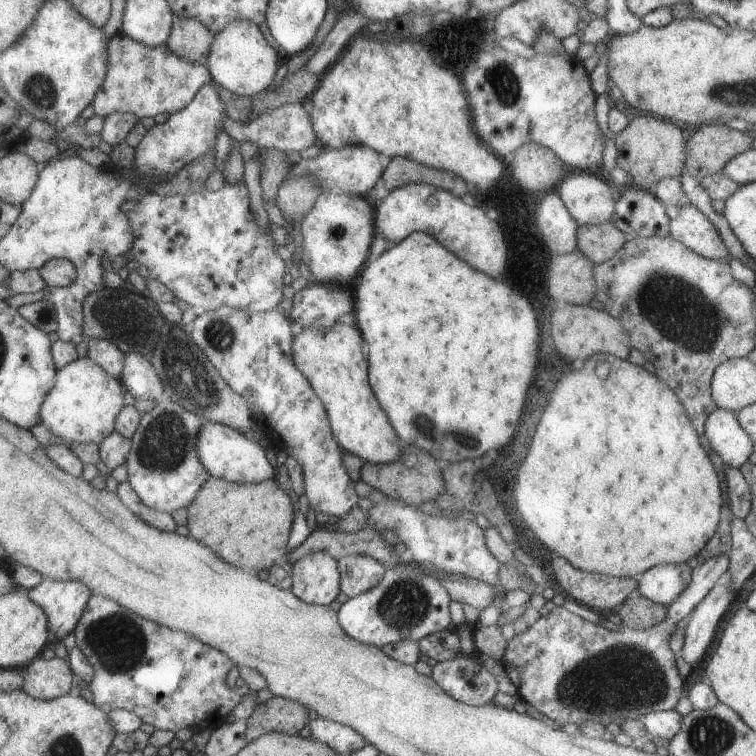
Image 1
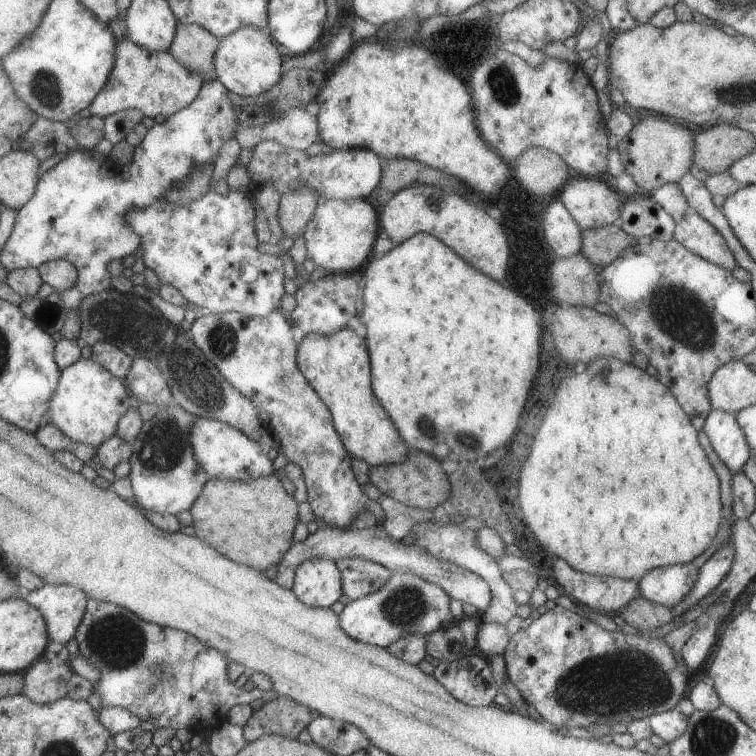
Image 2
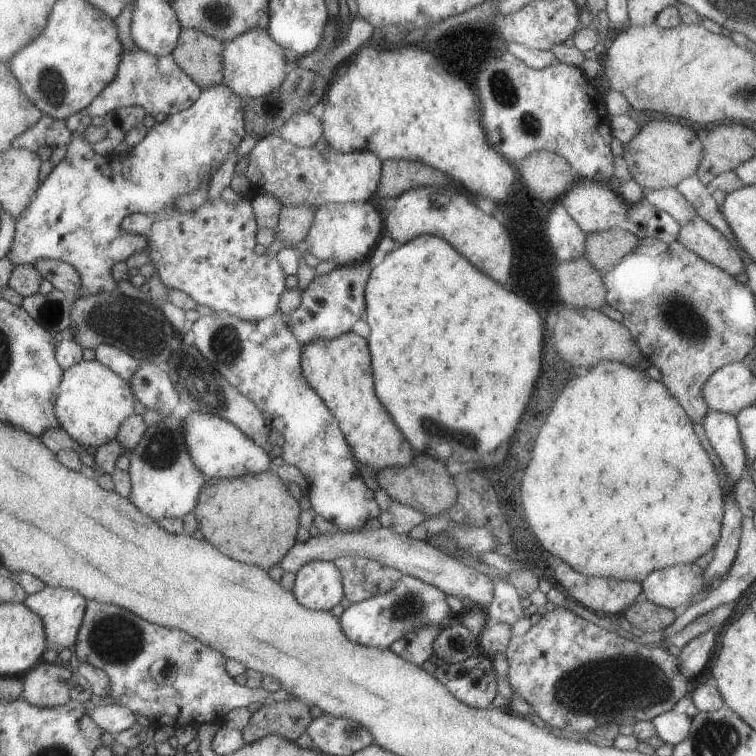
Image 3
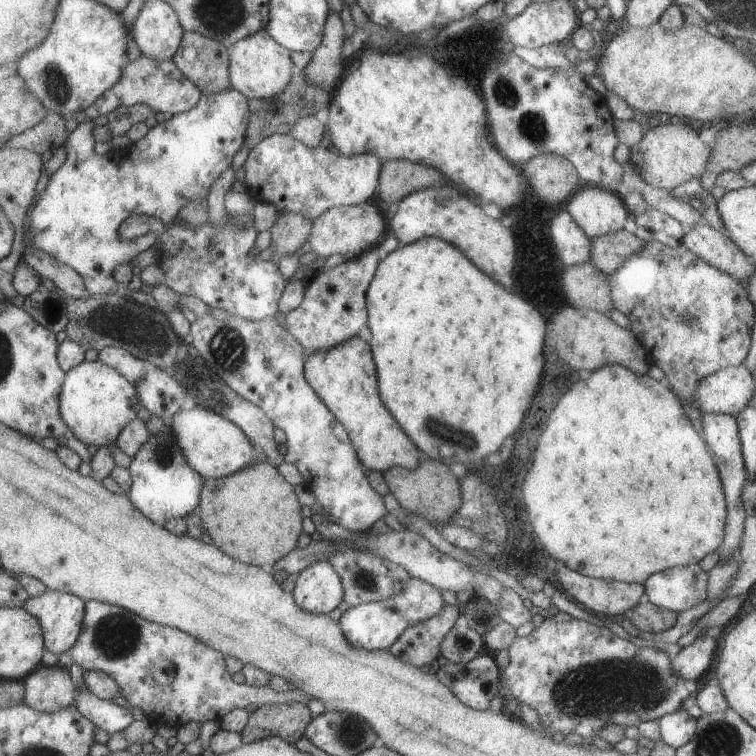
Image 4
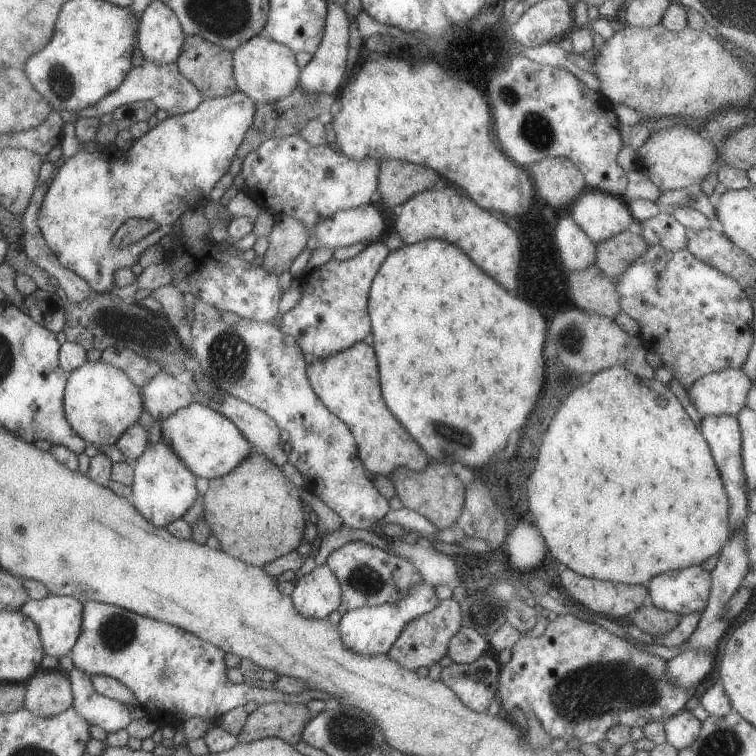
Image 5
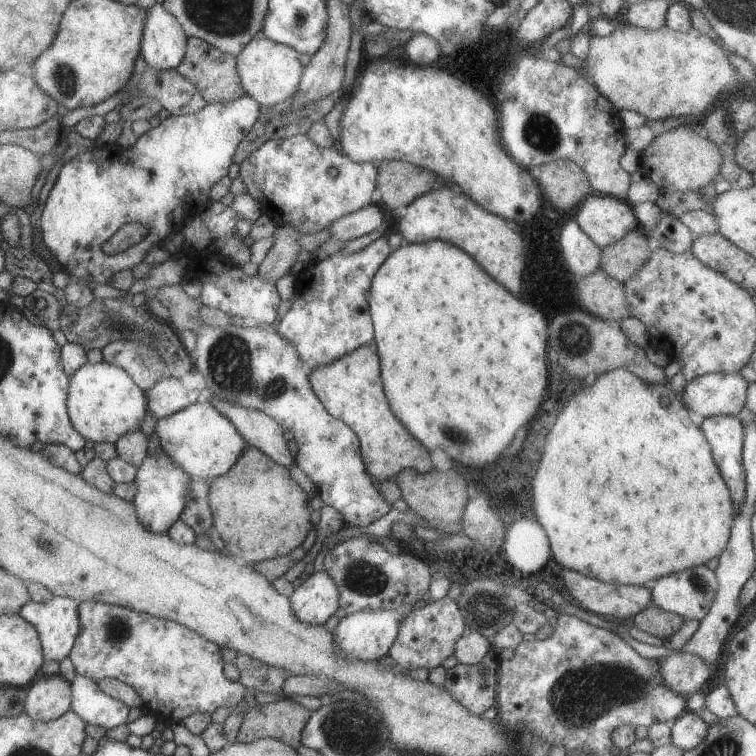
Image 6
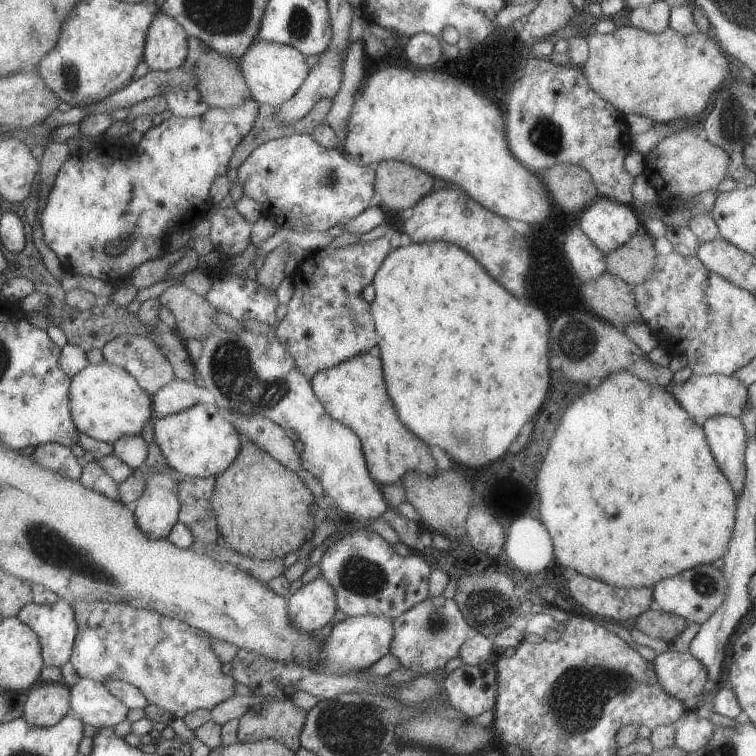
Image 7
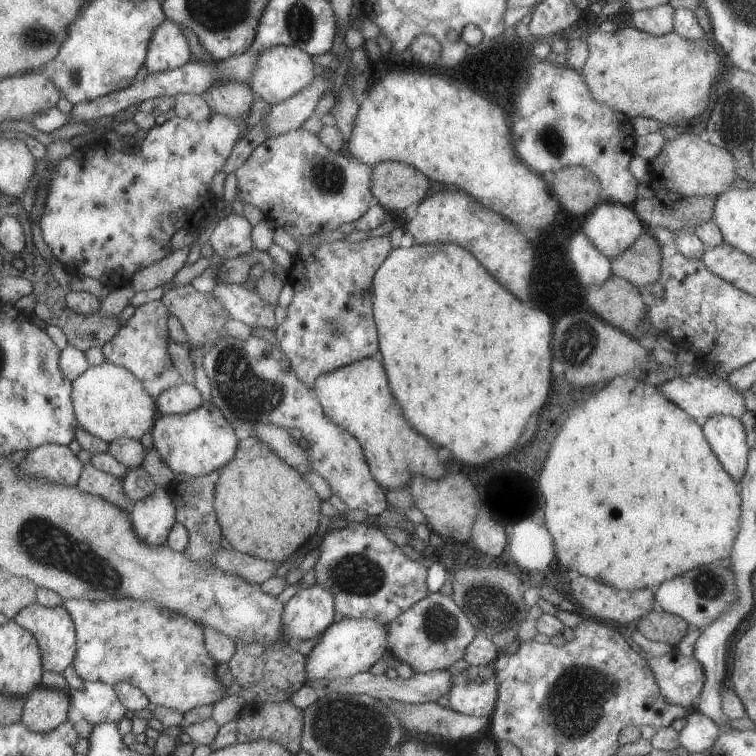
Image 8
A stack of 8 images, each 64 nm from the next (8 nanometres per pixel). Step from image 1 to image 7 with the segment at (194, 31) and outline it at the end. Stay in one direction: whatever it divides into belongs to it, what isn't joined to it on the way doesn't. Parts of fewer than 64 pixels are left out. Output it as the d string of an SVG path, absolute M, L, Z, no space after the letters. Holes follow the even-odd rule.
M188 36L186 41L188 51L181 67L185 67L196 74L198 78L196 88L205 104L208 104L209 107L230 109L252 98L252 94L247 88L245 79L234 59L219 56L214 50L205 46L197 37Z

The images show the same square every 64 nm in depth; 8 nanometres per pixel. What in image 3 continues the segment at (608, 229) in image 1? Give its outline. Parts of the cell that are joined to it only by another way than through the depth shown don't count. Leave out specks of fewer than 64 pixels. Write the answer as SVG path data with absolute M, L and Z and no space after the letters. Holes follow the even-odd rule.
M618 226L598 233L587 233L584 257L597 270L606 273L638 244L638 238L634 234Z

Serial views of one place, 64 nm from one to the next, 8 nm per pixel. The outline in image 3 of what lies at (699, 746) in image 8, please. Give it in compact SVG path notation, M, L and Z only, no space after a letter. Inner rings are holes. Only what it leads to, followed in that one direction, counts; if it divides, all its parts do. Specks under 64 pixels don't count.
M671 710L658 714L650 721L656 730L656 735L663 743L671 744L671 746L687 738L690 733L691 718L677 711Z

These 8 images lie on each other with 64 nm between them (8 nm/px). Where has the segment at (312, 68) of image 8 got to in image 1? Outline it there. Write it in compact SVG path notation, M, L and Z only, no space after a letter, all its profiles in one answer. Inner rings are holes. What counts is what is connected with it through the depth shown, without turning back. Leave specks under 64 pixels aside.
M237 18L213 34L206 67L213 82L233 94L249 98L266 90L281 62L278 53L263 38L259 27L249 20Z

